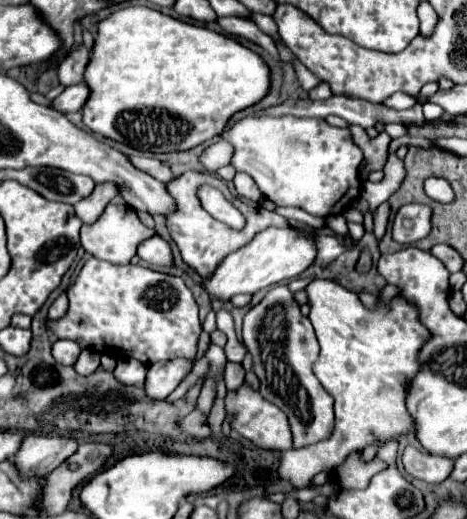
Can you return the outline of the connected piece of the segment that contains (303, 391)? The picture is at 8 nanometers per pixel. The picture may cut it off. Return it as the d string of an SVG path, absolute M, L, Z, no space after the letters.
M287 285L273 287L261 303L251 307L243 317L243 343L253 357L253 373L259 377L259 393L289 415L293 429L293 447L323 441L333 431L331 395L321 387L313 373L311 357L317 355L319 345L311 321L301 315L299 303Z

